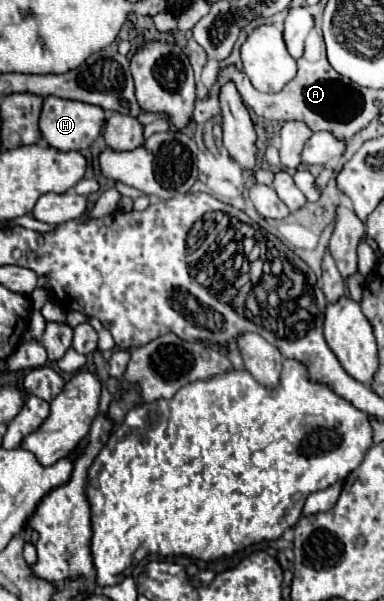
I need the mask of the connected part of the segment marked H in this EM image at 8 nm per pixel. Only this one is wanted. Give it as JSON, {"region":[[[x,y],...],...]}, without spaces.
{"region":[[[46,97],[40,113],[40,133],[48,147],[66,153],[66,151],[84,151],[88,149],[102,131],[104,109],[96,105],[82,105],[80,101],[62,101],[58,97]]]}

